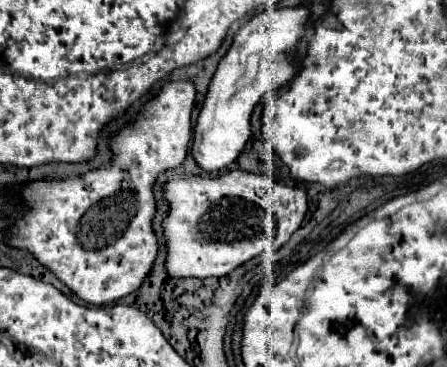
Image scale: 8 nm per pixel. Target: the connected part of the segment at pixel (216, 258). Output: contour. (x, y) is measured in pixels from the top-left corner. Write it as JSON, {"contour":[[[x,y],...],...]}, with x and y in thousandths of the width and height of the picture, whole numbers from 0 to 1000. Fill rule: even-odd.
{"contour":[[[503,466],[494,477],[454,471],[450,482],[391,477],[369,504],[369,542],[383,564],[365,608],[374,646],[369,728],[383,755],[499,755],[584,695],[615,657],[620,673],[642,662],[687,575],[682,520],[615,504],[588,477],[548,466]],[[593,580],[615,591],[611,613],[597,608]]]}

